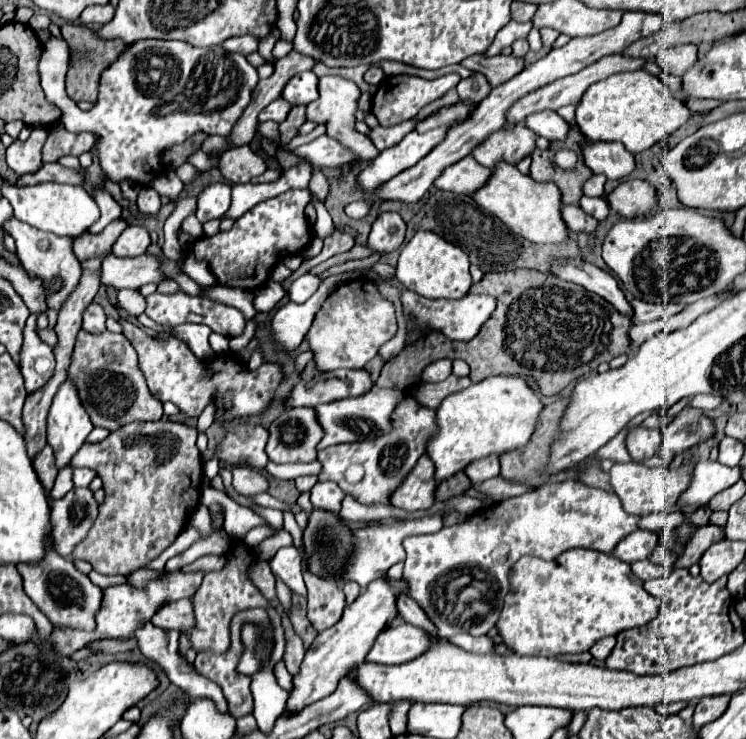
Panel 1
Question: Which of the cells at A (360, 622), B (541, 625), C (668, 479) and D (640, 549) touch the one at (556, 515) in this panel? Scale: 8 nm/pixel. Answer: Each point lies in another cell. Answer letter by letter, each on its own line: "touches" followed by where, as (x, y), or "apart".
A: touches (406, 584)
B: touches (541, 559)
C: touches (623, 506)
D: touches (623, 537)

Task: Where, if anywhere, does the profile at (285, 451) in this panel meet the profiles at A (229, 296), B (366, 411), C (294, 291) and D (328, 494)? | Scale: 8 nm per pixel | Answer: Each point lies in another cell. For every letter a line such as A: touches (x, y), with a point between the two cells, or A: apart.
A: apart
B: touches (321, 428)
C: apart
D: apart

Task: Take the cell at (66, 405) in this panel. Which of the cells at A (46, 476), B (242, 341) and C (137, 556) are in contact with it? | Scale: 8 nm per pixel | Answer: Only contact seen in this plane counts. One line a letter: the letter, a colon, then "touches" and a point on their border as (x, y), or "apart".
A: touches (53, 457)
B: apart
C: touches (76, 453)

